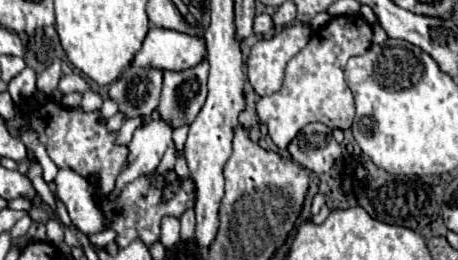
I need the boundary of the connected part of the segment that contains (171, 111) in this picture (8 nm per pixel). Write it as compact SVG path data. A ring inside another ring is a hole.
M202 60L194 68L182 70L182 72L164 72L164 88L162 88L162 98L160 98L158 110L160 110L160 116L174 116L174 120L178 120L178 124L174 124L174 128L178 128L182 124L190 124L196 118L196 114L200 112L200 108L206 100L206 76L208 76L206 60Z

